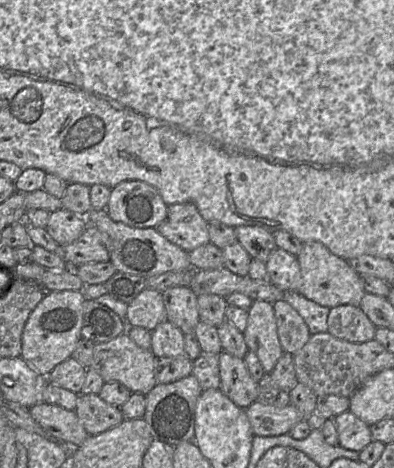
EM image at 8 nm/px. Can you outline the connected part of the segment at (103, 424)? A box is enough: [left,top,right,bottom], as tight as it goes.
[74,394,124,436]

